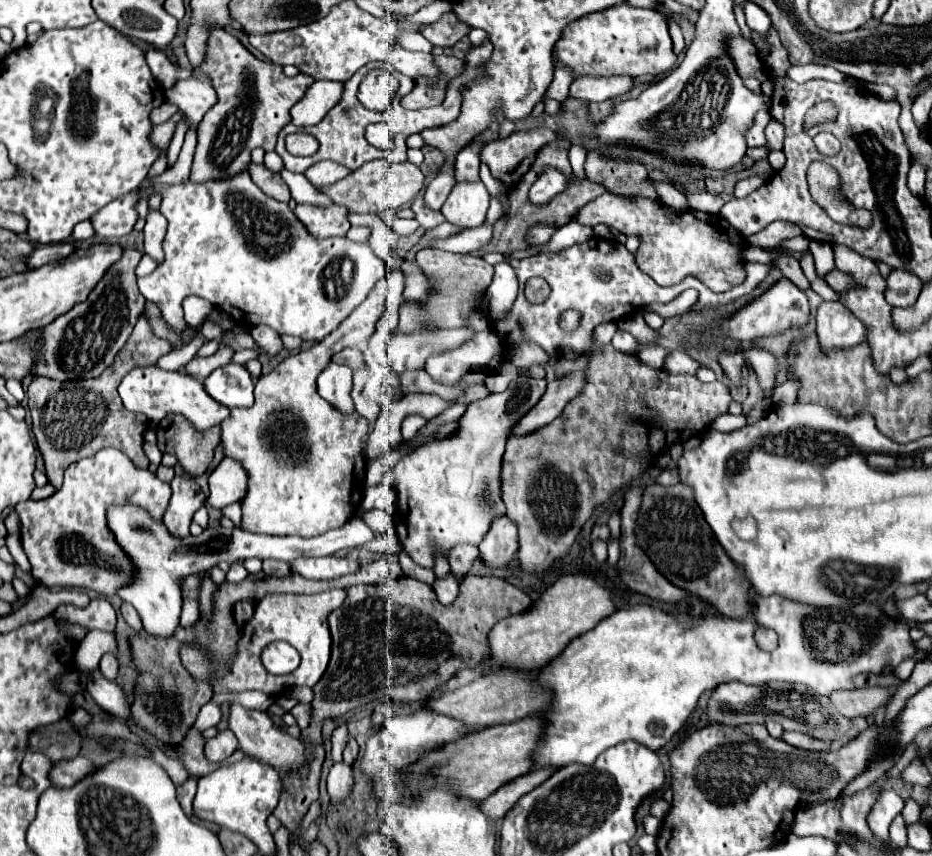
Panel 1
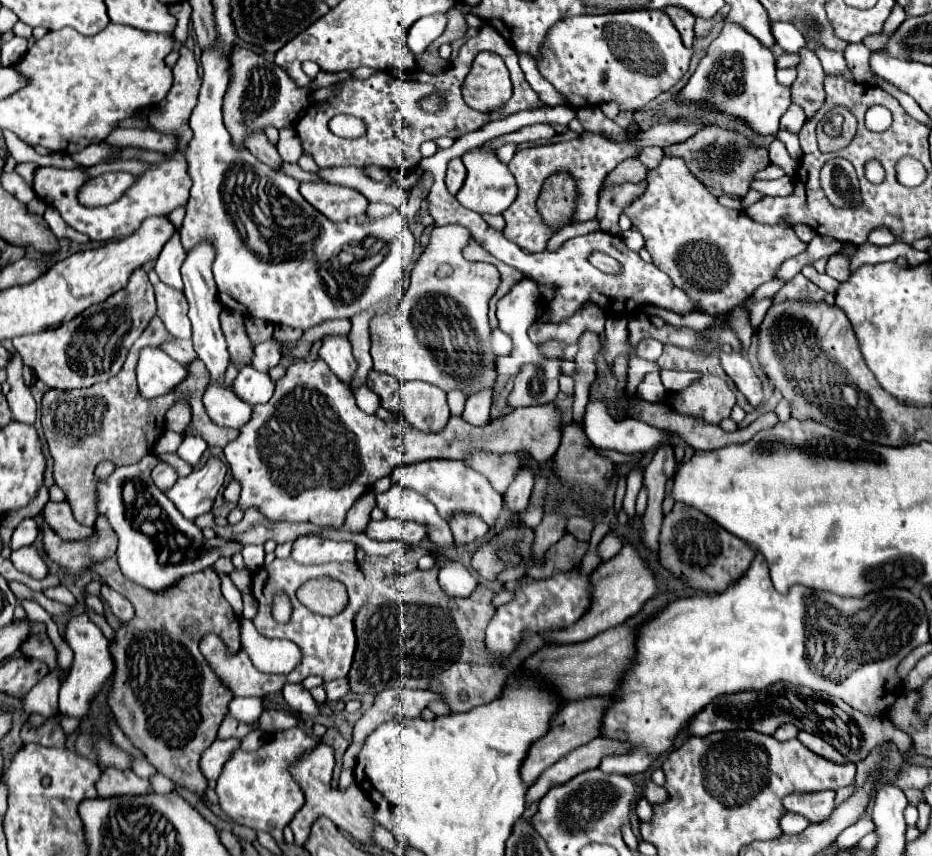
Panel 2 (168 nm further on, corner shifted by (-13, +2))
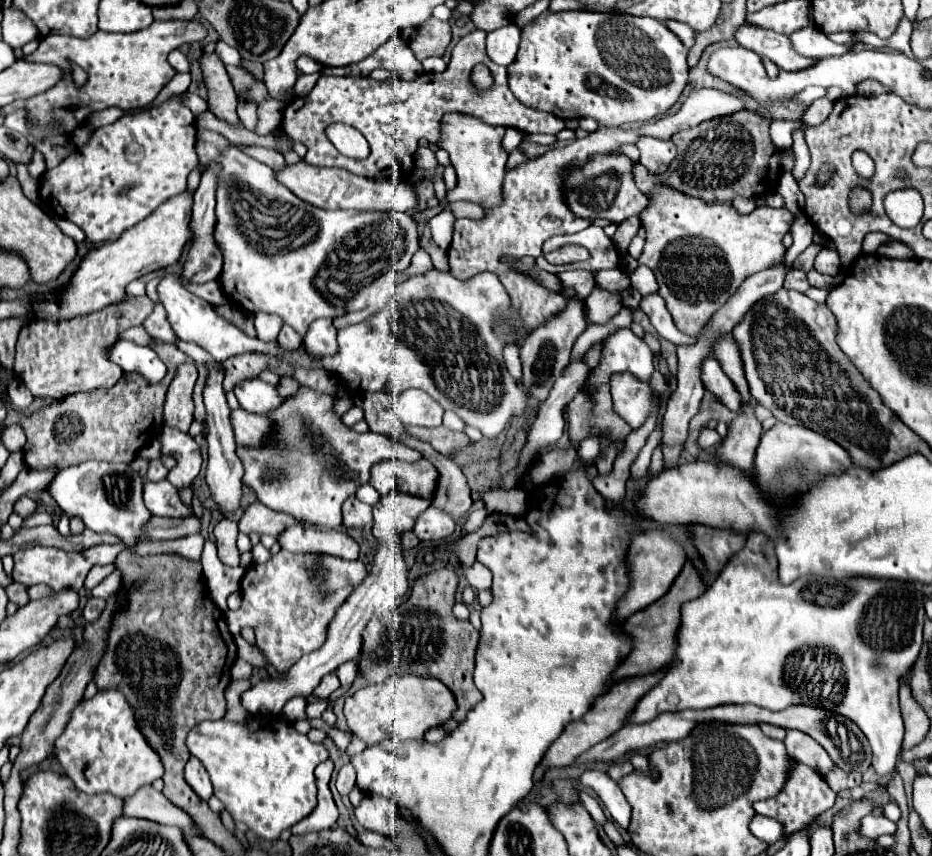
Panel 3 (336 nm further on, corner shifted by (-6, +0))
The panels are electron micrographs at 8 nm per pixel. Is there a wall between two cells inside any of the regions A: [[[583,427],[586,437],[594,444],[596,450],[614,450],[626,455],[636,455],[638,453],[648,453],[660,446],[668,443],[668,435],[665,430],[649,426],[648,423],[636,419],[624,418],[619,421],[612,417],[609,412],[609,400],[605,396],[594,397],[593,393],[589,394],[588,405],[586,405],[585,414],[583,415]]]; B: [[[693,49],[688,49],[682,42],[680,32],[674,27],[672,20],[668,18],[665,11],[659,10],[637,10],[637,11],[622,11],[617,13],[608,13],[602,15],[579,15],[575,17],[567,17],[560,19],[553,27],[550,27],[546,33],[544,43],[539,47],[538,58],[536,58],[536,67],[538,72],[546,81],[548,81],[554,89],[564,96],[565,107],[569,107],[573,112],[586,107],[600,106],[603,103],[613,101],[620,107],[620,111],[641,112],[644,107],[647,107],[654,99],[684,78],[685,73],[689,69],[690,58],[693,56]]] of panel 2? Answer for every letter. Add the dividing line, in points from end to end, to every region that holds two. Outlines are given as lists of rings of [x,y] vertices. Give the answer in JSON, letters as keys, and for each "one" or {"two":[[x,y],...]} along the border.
{"A":"one","B":"one"}

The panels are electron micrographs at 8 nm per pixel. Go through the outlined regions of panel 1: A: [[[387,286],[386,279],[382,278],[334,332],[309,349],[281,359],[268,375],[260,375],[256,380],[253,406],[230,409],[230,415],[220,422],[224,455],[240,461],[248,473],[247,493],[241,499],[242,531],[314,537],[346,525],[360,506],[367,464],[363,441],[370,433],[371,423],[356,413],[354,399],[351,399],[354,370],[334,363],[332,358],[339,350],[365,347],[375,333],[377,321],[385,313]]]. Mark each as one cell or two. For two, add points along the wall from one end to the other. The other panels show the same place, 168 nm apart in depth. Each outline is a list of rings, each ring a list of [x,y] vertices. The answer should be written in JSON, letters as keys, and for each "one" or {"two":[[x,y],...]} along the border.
{"A":{"two":[[331,360],[316,378],[315,387],[317,392],[344,414],[349,415],[355,412]]}}

